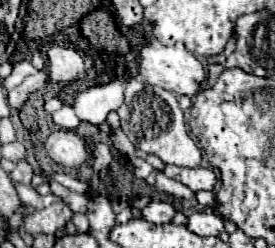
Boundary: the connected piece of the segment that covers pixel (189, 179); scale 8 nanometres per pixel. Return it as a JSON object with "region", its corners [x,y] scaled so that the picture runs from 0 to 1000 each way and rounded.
{"region":[[[611,661],[596,677],[596,702],[611,718],[633,718],[633,726],[676,742],[698,774],[771,766],[778,742],[785,742],[785,702],[764,677],[735,677],[735,669],[713,669],[713,677],[655,677],[655,669],[618,669]]]}

